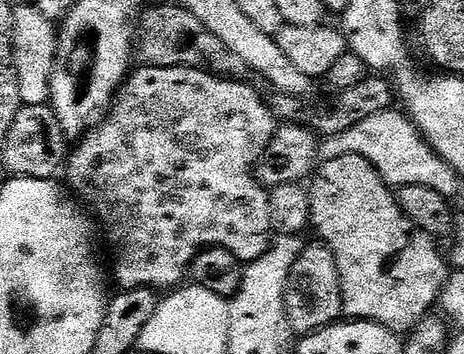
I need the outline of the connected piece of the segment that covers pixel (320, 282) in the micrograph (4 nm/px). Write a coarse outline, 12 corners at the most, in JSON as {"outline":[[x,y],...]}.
{"outline":[[308,243],[285,294],[299,338],[343,316],[341,278],[326,244]]}

